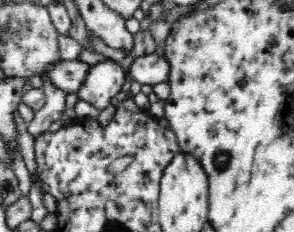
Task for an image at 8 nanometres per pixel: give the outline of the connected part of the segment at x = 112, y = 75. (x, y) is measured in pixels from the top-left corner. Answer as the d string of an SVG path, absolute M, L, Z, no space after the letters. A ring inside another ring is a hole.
M106 58L88 67L85 79L75 93L79 100L92 104L102 112L112 103L112 99L115 99L125 81L125 71L120 64L116 60Z

